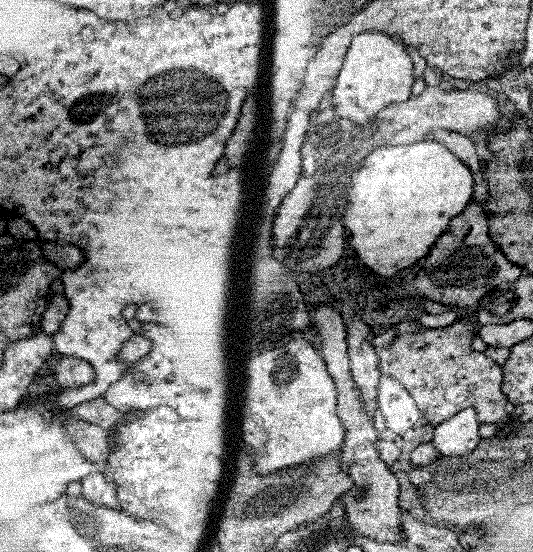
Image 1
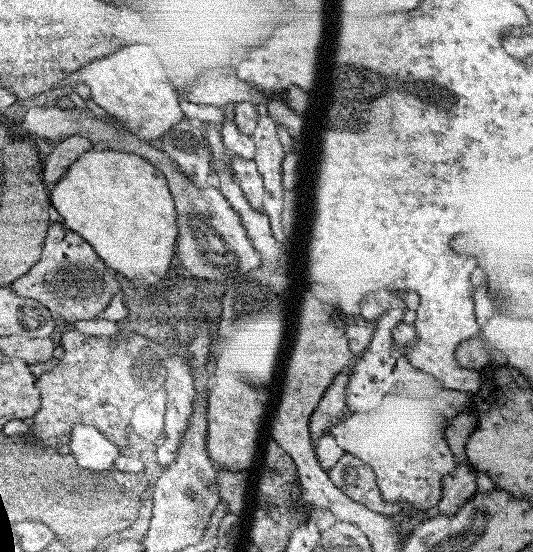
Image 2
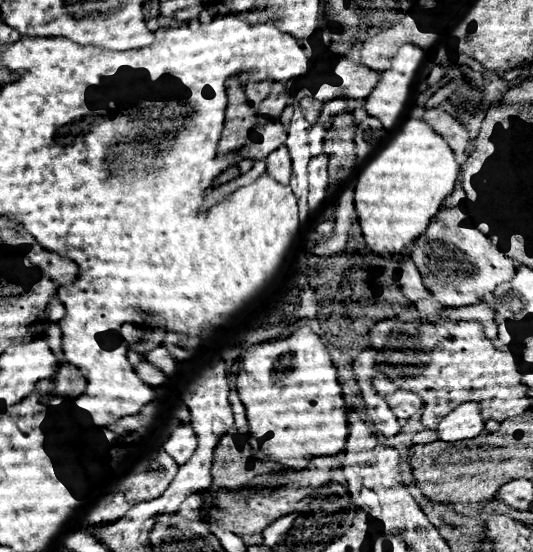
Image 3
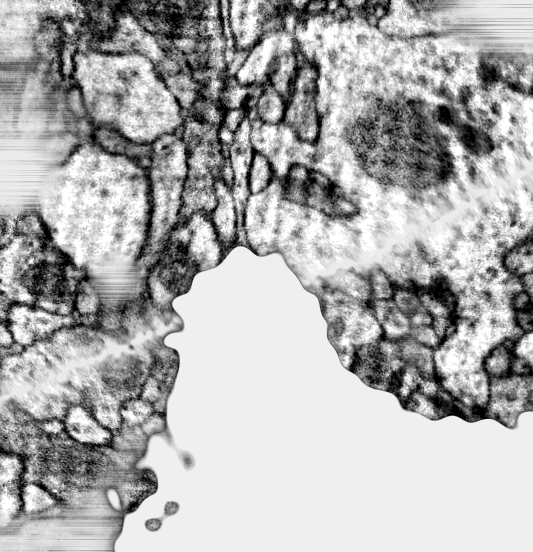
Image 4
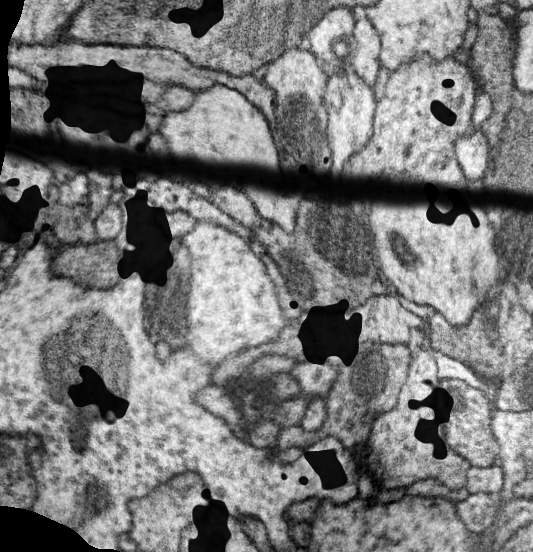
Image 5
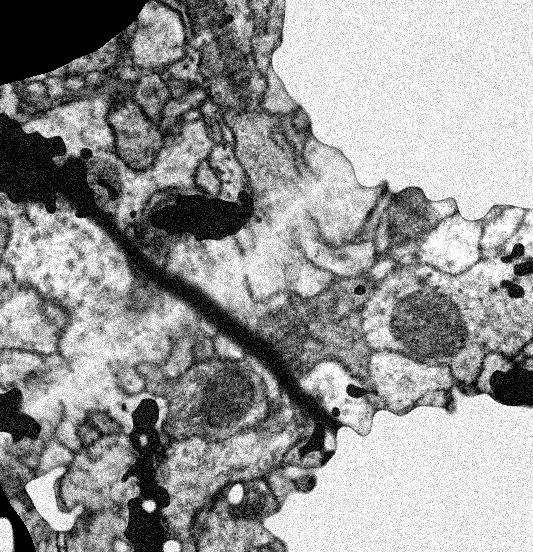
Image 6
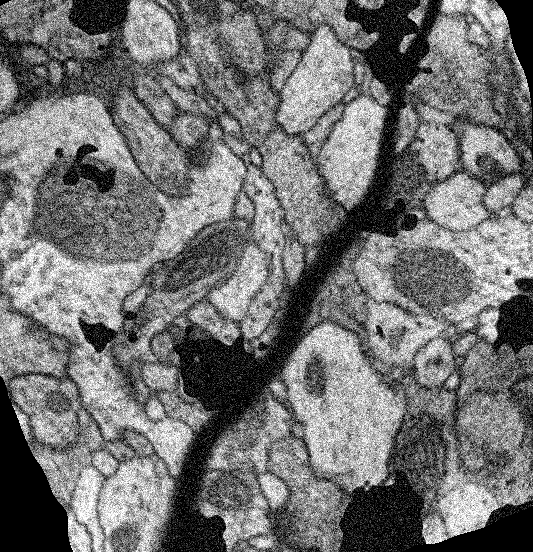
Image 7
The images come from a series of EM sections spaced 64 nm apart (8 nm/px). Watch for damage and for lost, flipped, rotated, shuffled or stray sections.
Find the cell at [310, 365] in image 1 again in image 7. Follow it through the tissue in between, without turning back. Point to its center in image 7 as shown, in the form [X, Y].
[350, 419]

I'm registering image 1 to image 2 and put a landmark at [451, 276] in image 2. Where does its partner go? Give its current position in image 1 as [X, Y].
[82, 286]

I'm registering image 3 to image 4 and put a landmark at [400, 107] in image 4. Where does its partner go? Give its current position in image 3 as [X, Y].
[133, 115]

